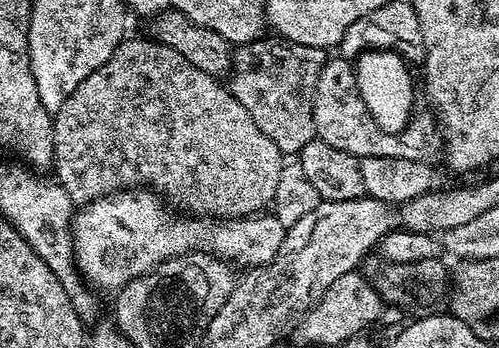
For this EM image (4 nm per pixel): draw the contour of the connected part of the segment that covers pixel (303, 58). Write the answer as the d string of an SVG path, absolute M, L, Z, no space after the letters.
M281 38L254 40L233 53L228 73L230 93L248 114L252 114L252 122L256 122L284 154L297 154L316 138L312 102L316 78L320 78L320 70L327 59L327 49L291 44Z

